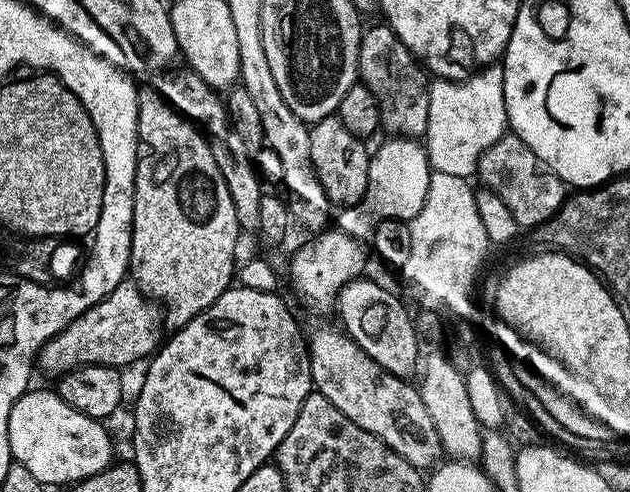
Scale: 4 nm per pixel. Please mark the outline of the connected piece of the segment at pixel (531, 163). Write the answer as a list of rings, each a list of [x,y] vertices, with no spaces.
[[[506,135],[501,137],[477,161],[476,176],[481,176],[480,184],[489,189],[492,193],[497,193],[503,203],[515,215],[518,226],[532,227],[541,225],[547,218],[553,217],[561,210],[561,204],[564,203],[567,196],[567,186],[565,182],[560,181],[550,169],[541,162],[515,135]]]

